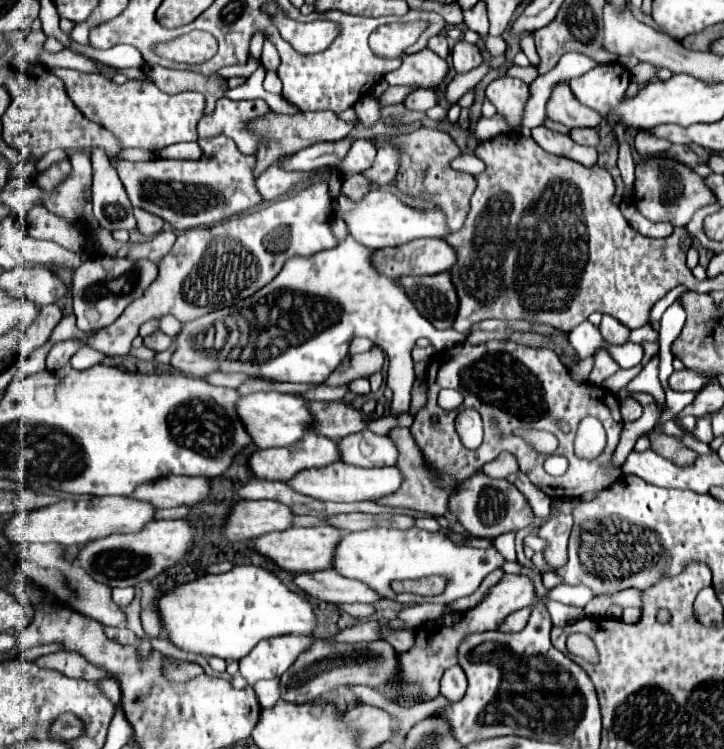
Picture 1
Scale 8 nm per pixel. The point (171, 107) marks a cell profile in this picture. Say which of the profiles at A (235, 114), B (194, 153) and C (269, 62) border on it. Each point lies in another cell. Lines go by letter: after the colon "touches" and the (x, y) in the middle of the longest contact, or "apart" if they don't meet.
A: touches (197, 125)
B: touches (174, 143)
C: apart

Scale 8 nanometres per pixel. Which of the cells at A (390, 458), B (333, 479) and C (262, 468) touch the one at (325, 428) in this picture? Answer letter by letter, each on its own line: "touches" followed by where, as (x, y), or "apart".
A: touches (352, 434)
B: apart
C: touches (326, 437)

